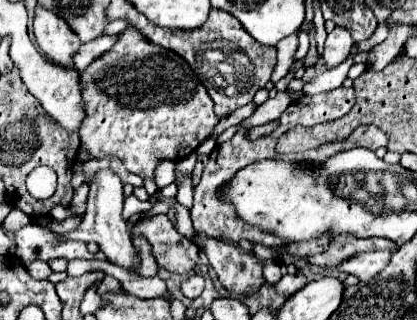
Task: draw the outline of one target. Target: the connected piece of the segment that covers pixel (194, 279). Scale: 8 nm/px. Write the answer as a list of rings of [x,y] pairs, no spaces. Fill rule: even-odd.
[[[191,273],[187,275],[183,281],[181,281],[181,293],[187,297],[187,299],[195,299],[203,293],[203,287],[205,287],[205,279],[199,275],[199,273]]]

